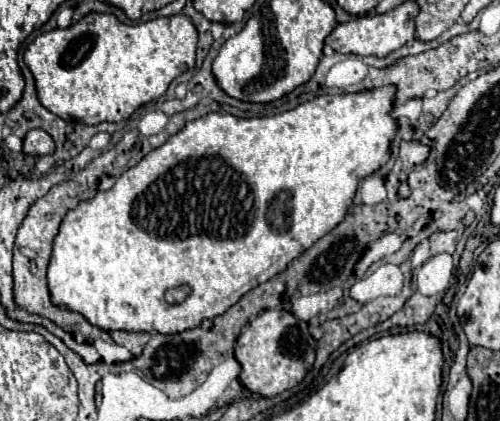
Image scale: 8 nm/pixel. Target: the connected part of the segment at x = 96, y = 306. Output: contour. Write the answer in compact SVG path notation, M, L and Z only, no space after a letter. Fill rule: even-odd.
M384 85L380 89L366 89L358 93L320 95L274 117L240 119L230 113L208 113L196 121L188 121L162 147L150 151L138 165L122 173L110 191L100 191L92 199L80 201L72 211L66 213L64 223L60 225L60 233L54 239L52 261L48 267L52 301L56 305L66 305L76 313L82 313L86 319L92 319L92 323L100 325L106 331L114 331L114 329L148 331L148 333L160 331L172 335L172 333L182 333L186 329L194 329L204 319L214 319L216 315L222 315L244 293L272 279L274 275L282 273L292 259L296 259L302 251L312 247L320 237L324 237L340 221L344 221L344 215L356 195L358 181L371 175L382 165L386 165L386 161L390 159L390 143L398 131L398 123L392 117L394 101L396 101L396 85ZM180 285L190 285L192 293L182 303L176 305L166 303L164 299L166 289L174 289Z

